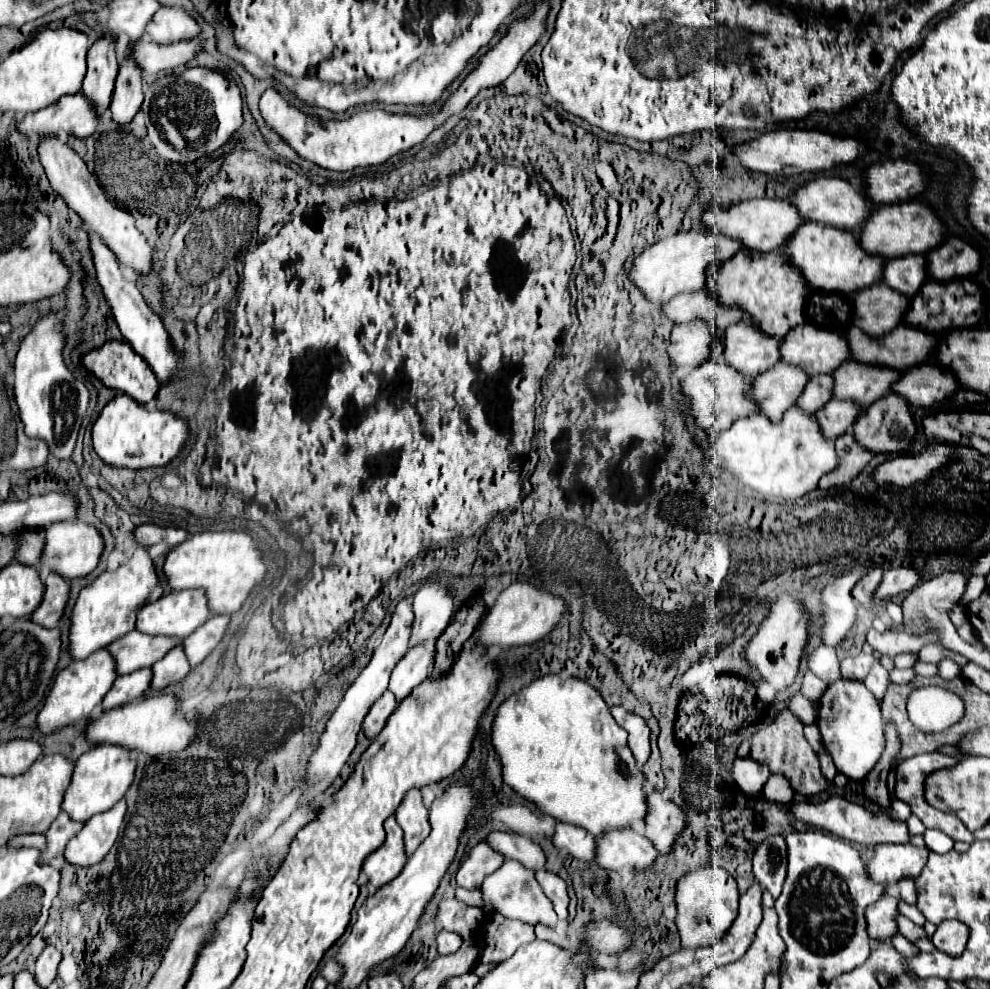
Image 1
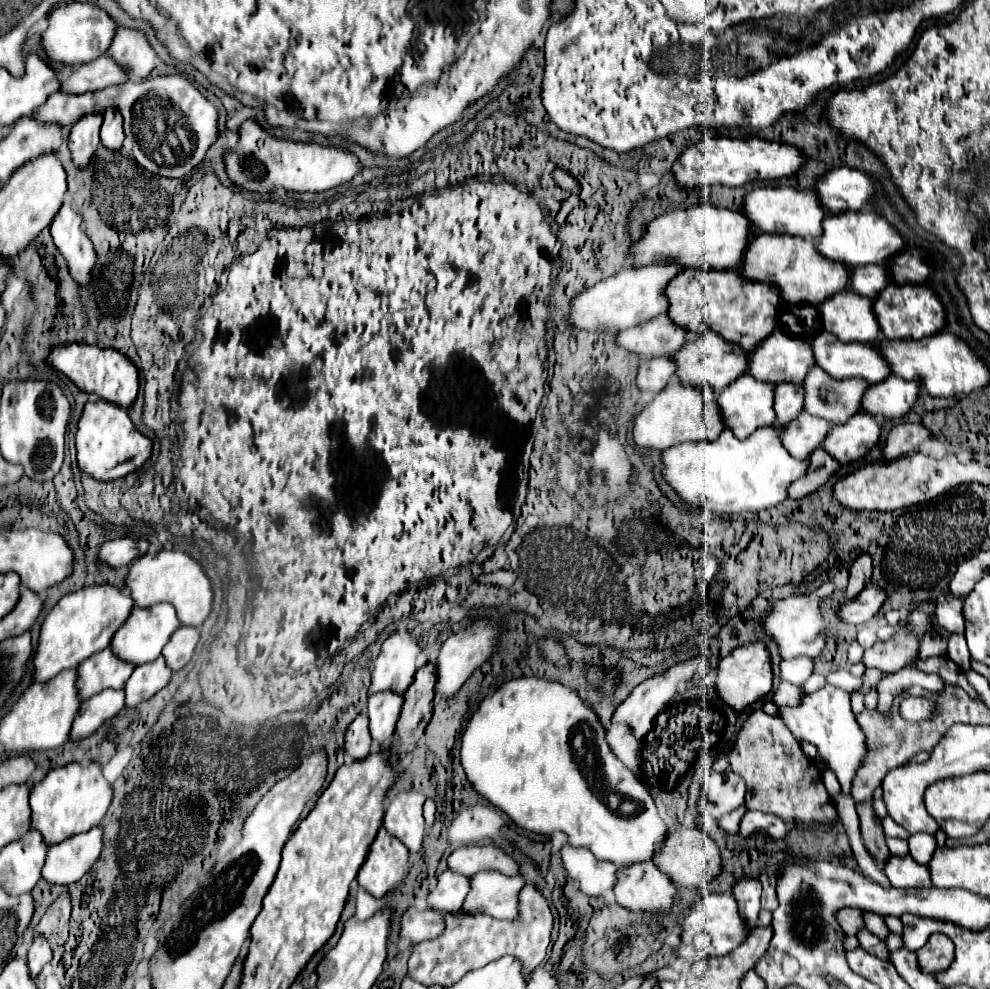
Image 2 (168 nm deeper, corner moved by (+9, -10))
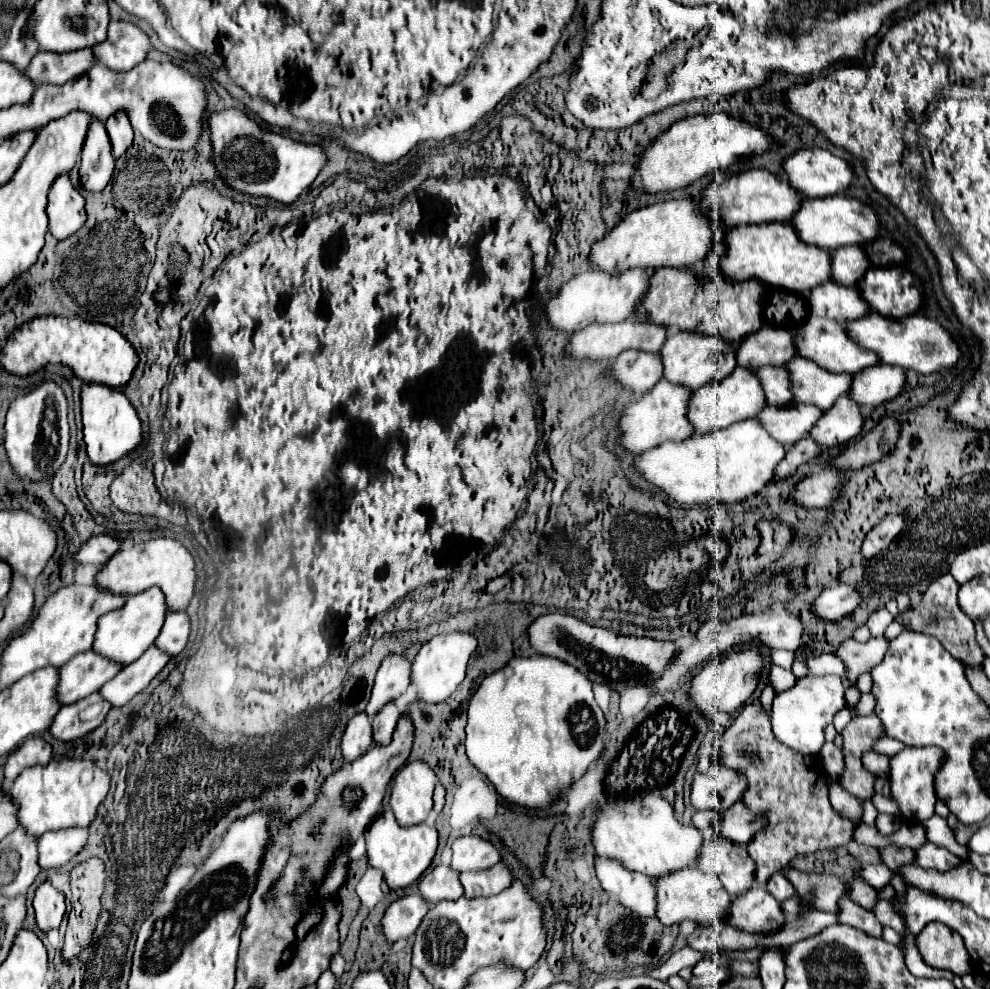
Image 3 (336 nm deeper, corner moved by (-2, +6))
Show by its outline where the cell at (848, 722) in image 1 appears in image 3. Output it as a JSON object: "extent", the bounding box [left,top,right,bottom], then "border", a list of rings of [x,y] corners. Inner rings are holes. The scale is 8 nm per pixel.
{"extent":[771,676,845,756],"border":[[[803,676],[797,684],[775,696],[771,708],[771,726],[775,738],[785,746],[815,756],[823,746],[823,730],[833,722],[837,710],[845,708],[845,686],[839,676]]]}

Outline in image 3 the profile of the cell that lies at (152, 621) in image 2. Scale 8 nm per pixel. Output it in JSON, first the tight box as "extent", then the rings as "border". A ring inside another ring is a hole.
{"extent":[93,588,167,664],"border":[[[149,588],[141,594],[127,596],[125,604],[113,612],[107,612],[97,620],[97,632],[93,642],[93,652],[99,656],[105,656],[107,660],[115,664],[131,664],[137,660],[159,636],[159,626],[163,626],[163,616],[167,614],[167,606],[163,600],[163,594],[159,588]]]}

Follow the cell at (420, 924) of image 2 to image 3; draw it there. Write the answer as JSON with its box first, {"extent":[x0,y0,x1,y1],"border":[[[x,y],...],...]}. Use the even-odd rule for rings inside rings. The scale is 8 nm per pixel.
{"extent":[381,894,429,944],"border":[[[409,894],[391,902],[385,910],[385,916],[381,918],[381,930],[385,940],[393,944],[401,938],[411,938],[427,910],[429,904],[419,894]]]}

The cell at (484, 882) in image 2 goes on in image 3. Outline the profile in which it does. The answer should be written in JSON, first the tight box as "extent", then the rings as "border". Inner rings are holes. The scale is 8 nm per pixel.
{"extent":[459,864,513,898],"border":[[[495,864],[489,870],[483,872],[463,872],[459,874],[459,882],[463,886],[465,898],[477,898],[477,896],[495,896],[511,886],[513,876],[507,866]]]}

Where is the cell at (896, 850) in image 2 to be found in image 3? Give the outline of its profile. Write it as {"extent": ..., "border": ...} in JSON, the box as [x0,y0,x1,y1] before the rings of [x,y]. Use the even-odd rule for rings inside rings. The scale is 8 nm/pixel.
{"extent":[875,814,901,834],"border":[[[879,814],[877,820],[875,820],[875,826],[879,830],[879,834],[893,834],[899,830],[901,822],[895,818],[895,816],[889,816],[889,814]]]}

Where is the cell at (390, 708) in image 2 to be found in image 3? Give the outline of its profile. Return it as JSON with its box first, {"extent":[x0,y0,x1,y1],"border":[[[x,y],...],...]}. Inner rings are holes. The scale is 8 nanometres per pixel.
{"extent":[373,704,401,746],"border":[[[395,704],[381,708],[379,716],[375,716],[375,720],[373,720],[373,744],[375,746],[391,742],[391,736],[393,736],[393,730],[395,730],[399,718],[401,718],[401,712],[397,710]]]}

